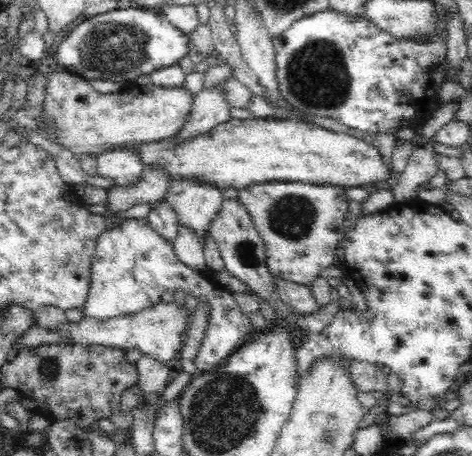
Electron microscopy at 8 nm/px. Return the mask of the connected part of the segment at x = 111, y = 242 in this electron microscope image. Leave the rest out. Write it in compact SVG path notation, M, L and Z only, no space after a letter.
M145 218L122 219L119 229L109 230L109 232L105 232L105 234L97 238L95 249L96 254L92 259L90 291L82 308L84 318L105 322L105 320L117 318L118 316L130 315L139 309L150 307L159 302L161 295L167 290L173 292L181 290L184 294L193 294L198 302L205 301L209 304L207 329L204 332L204 338L197 355L192 360L198 373L204 370L211 370L217 364L221 364L223 360L227 360L231 354L235 354L235 352L241 350L256 332L251 324L251 318L249 318L248 314L241 311L241 307L239 307L239 303L237 303L233 292L223 288L214 280L207 278L203 273L195 272L195 270L181 263L174 252L173 244L161 240L148 227Z

